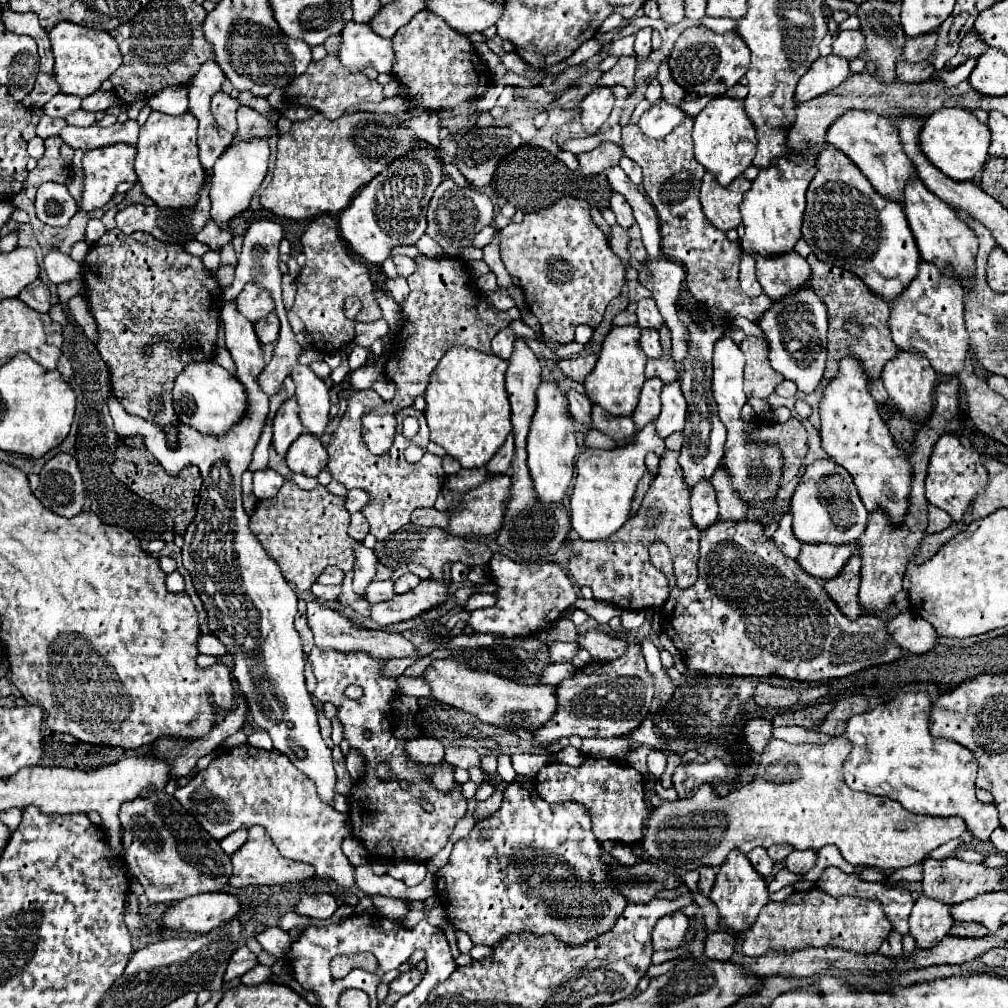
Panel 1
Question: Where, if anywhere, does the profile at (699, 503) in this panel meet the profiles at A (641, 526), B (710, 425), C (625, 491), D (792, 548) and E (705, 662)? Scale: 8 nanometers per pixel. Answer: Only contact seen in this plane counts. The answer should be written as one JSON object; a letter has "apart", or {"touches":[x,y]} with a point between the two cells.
{"A":{"touches":[690,513]},"B":{"touches":[699,482]},"C":"apart","D":"apart","E":{"touches":[709,526]}}

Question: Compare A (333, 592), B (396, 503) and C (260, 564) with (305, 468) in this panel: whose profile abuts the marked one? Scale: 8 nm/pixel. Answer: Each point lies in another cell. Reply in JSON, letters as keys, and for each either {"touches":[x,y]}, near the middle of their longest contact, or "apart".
{"A":"apart","B":{"touches":[327,453]},"C":"apart"}

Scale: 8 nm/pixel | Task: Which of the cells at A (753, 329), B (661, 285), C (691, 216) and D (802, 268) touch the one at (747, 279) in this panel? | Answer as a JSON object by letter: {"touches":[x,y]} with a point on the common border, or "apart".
{"A":"apart","B":"apart","C":{"touches":[739,280]},"D":{"touches":[756,274]}}

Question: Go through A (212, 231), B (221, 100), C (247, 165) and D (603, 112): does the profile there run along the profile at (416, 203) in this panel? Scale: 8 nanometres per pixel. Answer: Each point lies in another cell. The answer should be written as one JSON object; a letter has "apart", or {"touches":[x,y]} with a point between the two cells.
{"A":"apart","B":"apart","C":"apart","D":"apart"}

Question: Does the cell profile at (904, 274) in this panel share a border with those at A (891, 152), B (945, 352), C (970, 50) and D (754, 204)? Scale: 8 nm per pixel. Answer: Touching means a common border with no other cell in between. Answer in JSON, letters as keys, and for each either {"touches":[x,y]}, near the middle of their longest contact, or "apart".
{"A":{"touches":[864,175]},"B":{"touches":[907,284]},"C":"apart","D":{"touches":[805,194]}}

